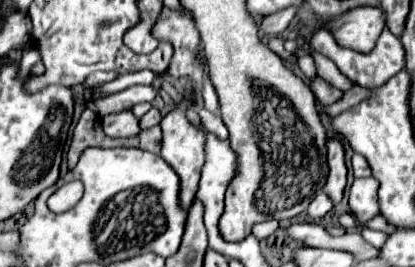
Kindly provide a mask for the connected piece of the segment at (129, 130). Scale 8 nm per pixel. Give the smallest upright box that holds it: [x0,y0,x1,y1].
[102,110,142,138]

